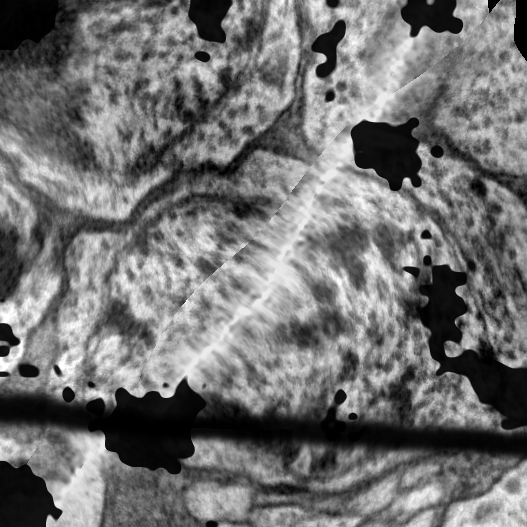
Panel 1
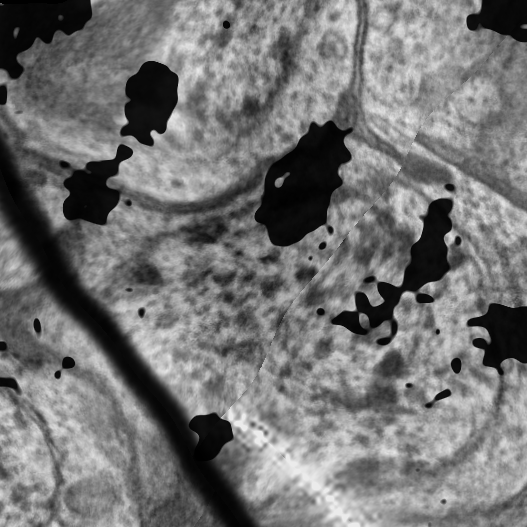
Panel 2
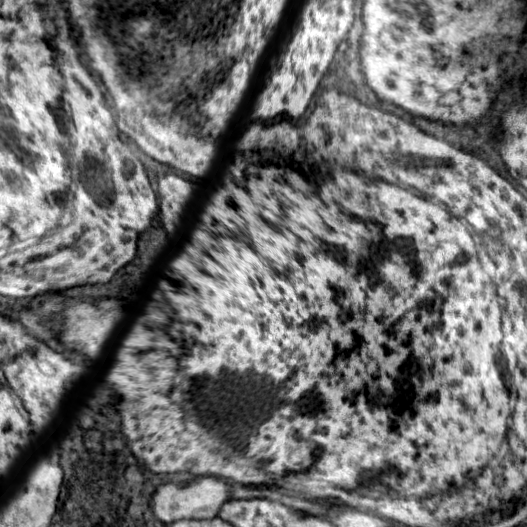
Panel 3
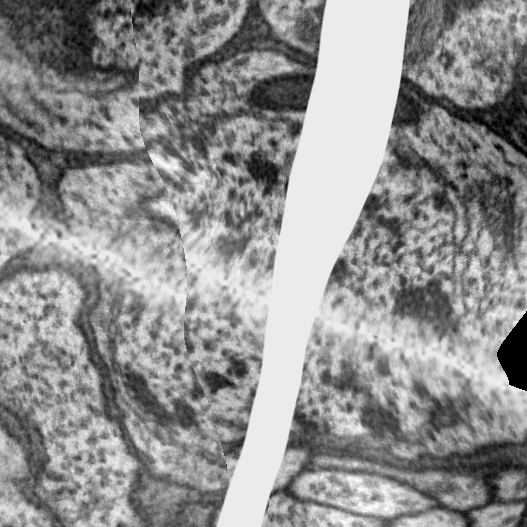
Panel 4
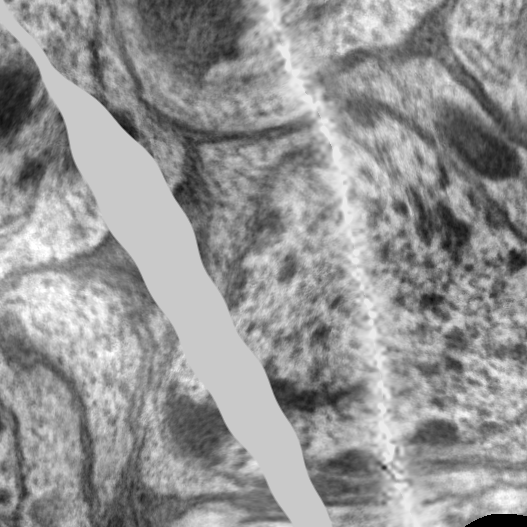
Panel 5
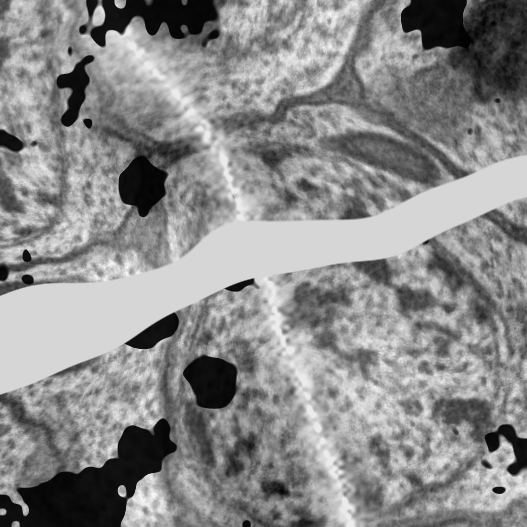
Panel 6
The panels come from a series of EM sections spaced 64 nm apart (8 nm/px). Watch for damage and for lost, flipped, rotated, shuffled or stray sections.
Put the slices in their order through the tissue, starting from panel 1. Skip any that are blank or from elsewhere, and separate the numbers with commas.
1, 3, 2, 5, 4, 6

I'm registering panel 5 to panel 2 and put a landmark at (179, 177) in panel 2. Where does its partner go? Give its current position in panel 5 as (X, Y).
(260, 108)

